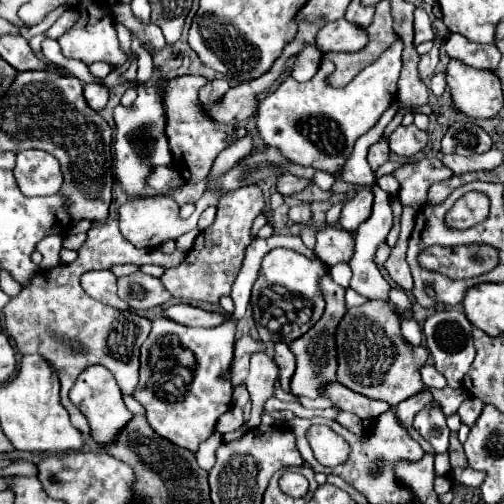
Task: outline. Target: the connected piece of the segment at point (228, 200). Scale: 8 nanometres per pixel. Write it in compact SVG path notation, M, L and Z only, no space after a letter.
M257 185L227 191L217 203L217 217L213 225L197 235L191 251L183 257L179 265L163 273L161 281L167 287L167 291L175 299L205 303L219 303L221 297L231 295L231 285L241 271L245 249L251 243L251 225L255 217L263 211L263 207L263 193Z

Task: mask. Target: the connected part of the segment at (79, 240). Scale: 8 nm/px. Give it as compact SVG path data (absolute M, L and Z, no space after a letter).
M79 233L79 235L65 235L63 237L63 247L65 249L73 249L73 251L79 251L85 243L85 233Z

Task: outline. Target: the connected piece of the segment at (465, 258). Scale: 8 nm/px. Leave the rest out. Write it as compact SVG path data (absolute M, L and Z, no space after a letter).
M488 245L473 247L429 247L419 255L419 263L431 271L439 271L451 279L467 279L487 273L497 263L497 249Z

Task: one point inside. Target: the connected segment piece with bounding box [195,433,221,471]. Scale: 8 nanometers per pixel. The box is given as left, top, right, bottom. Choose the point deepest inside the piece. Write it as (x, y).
(205, 454)

